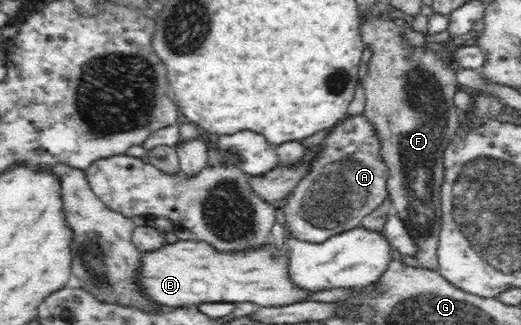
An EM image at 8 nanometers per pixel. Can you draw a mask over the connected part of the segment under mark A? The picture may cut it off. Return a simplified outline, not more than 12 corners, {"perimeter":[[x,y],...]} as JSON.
{"perimeter":[[364,114],[330,127],[283,204],[291,236],[323,244],[388,198]]}

